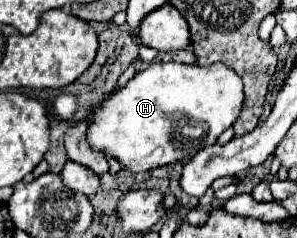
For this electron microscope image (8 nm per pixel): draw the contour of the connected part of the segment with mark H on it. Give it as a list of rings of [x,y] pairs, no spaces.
[[[152,62],[144,72],[136,74],[126,88],[112,92],[102,98],[100,110],[90,114],[92,124],[88,128],[88,142],[94,150],[102,150],[108,156],[118,158],[118,162],[132,172],[146,172],[160,168],[178,160],[196,156],[206,146],[216,144],[218,136],[234,124],[244,102],[244,90],[240,76],[226,64],[198,66],[198,64],[178,64],[178,62]]]

